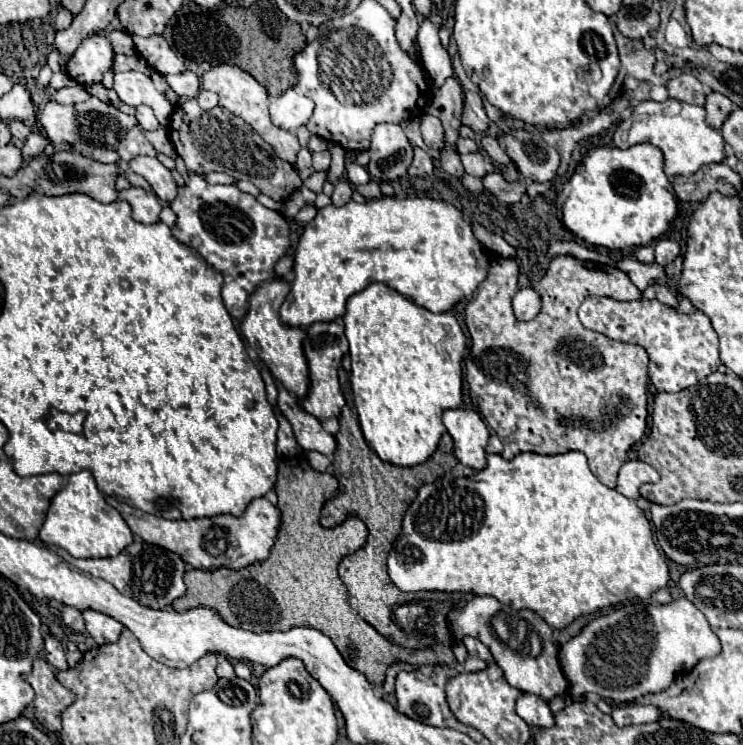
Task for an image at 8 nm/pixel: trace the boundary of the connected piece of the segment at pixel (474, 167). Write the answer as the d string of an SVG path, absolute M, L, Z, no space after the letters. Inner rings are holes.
M469 153L469 155L461 155L463 165L467 169L469 175L473 177L485 177L489 173L503 173L503 169L499 165L495 165L489 157L485 157L483 153Z

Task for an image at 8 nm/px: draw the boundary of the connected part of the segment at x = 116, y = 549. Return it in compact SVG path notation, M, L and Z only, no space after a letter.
M89 469L73 473L69 483L51 499L51 507L43 521L41 533L43 543L57 545L65 549L71 557L113 557L119 555L129 543L133 543L133 533L121 513L113 509L103 493L97 489L95 479Z

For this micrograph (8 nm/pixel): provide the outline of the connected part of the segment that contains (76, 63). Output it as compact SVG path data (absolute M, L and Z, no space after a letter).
M99 33L79 43L65 71L77 83L89 87L91 83L99 83L103 79L103 73L113 67L113 59L115 53L109 43L109 37L105 33Z

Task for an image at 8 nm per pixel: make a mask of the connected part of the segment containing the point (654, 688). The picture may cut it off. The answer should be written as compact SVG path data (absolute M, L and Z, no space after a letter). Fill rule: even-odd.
M681 597L669 605L631 603L597 617L560 648L558 657L573 695L595 693L623 703L663 691L679 671L689 671L699 659L719 651L721 643L705 615L687 597Z

